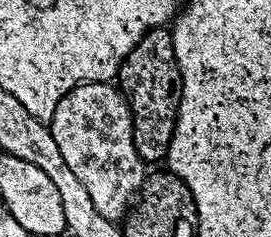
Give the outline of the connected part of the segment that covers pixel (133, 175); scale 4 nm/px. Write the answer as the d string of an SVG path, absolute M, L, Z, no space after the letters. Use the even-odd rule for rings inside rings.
M83 82L81 86L74 87L61 100L58 108L54 108L50 129L58 144L58 152L62 152L62 160L66 160L70 172L74 172L78 180L82 180L86 192L90 192L90 200L94 200L94 208L98 208L98 212L102 212L102 216L107 218L123 219L140 193L146 164L138 156L138 148L134 148L132 113L119 89L112 82Z

